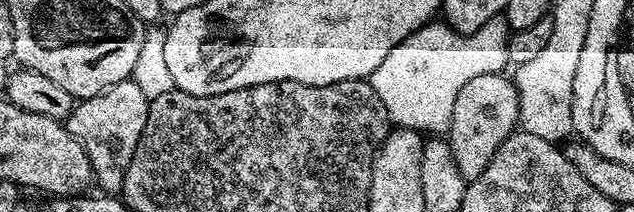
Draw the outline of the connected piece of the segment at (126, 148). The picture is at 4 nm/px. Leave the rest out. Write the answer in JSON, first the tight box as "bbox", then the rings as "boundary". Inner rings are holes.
{"bbox":[64,79,150,194],"boundary":[[[130,79],[112,85],[99,95],[78,100],[73,106],[73,112],[64,118],[66,129],[85,145],[96,184],[101,184],[106,194],[120,194],[127,167],[147,127],[149,103],[150,98],[145,96],[139,83]]]}

